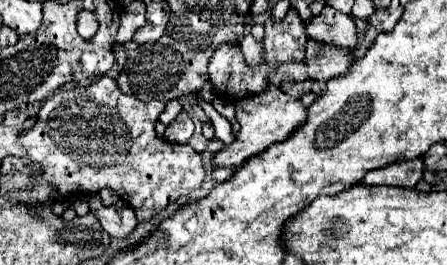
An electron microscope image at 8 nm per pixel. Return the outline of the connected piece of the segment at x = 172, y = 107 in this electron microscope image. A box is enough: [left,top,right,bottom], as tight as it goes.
[158,100,182,126]

